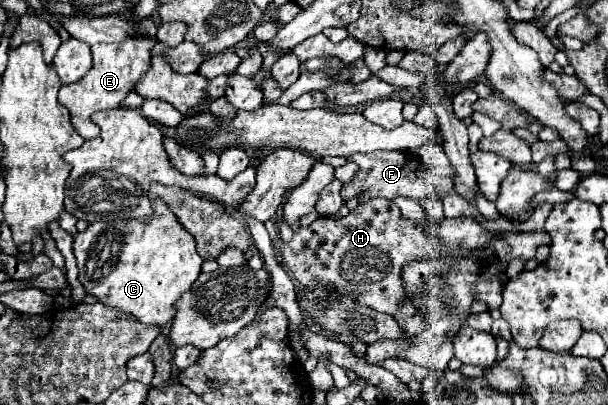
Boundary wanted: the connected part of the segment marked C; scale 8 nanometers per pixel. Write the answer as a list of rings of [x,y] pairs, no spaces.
[[[154,199],[152,217],[142,219],[116,219],[116,221],[96,221],[90,223],[84,233],[74,237],[74,255],[78,263],[78,279],[84,291],[104,303],[110,309],[118,309],[122,313],[130,313],[136,321],[150,327],[164,327],[174,319],[174,303],[186,289],[192,287],[196,277],[200,275],[200,267],[204,259],[196,251],[194,237],[178,225],[176,215],[168,209],[162,199]]]

